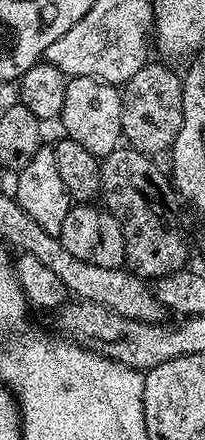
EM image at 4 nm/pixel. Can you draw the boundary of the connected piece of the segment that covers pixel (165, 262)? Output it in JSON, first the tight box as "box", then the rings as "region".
{"box":[100,146,188,282],"region":[[[117,146],[109,156],[100,160],[100,196],[103,207],[116,219],[124,240],[124,258],[127,267],[145,282],[161,280],[181,271],[188,260],[188,244],[184,241],[184,232],[176,221],[170,205],[164,201],[164,195],[170,192],[170,180],[162,169],[156,165],[157,161],[151,156],[145,156],[136,148]]]}

